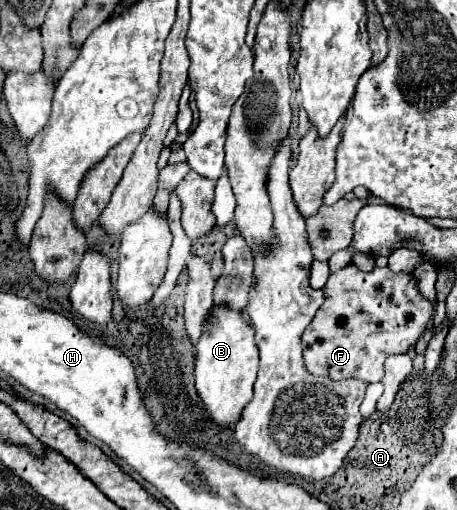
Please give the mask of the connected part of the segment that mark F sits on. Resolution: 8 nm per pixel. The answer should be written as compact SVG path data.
M348 265L330 275L324 285L326 301L318 309L312 323L302 335L304 363L312 375L322 375L330 379L356 377L366 383L376 383L384 377L384 361L390 353L406 353L414 345L420 333L426 329L428 319L434 315L434 305L424 299L416 287L416 279L406 273L392 273L388 267L376 267L372 273L360 271L356 265Z

